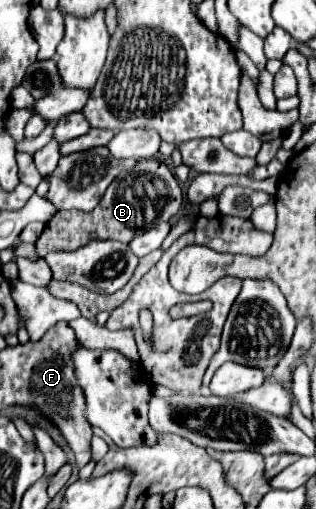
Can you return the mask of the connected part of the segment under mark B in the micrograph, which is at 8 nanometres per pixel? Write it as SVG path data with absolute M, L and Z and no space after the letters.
M142 159L130 171L122 171L104 193L100 205L86 213L78 209L70 211L56 211L52 221L44 227L36 243L36 251L40 258L44 258L50 251L76 251L84 247L92 239L114 239L128 243L136 233L142 229L158 223L170 221L182 207L182 189L172 173L172 169L158 159Z

